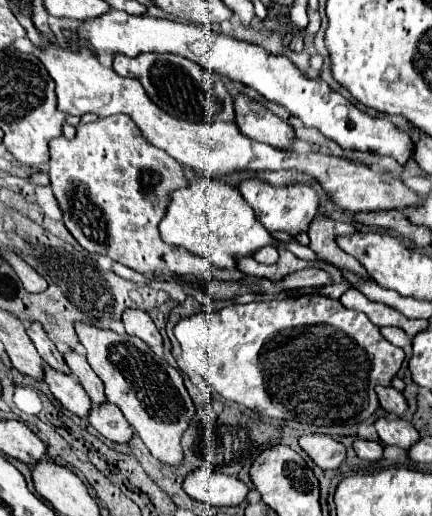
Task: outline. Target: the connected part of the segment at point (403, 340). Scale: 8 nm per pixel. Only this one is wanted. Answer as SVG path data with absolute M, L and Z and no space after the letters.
M384 326L384 328L380 328L380 330L382 330L382 336L384 336L388 342L392 342L392 344L396 344L396 346L400 346L400 348L406 346L406 344L410 344L406 332L400 330L400 328L396 328L396 326Z

